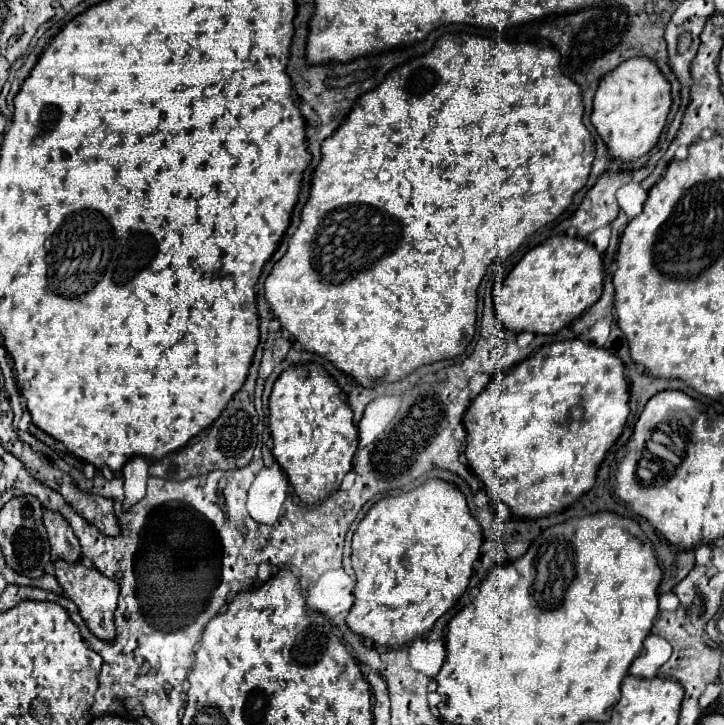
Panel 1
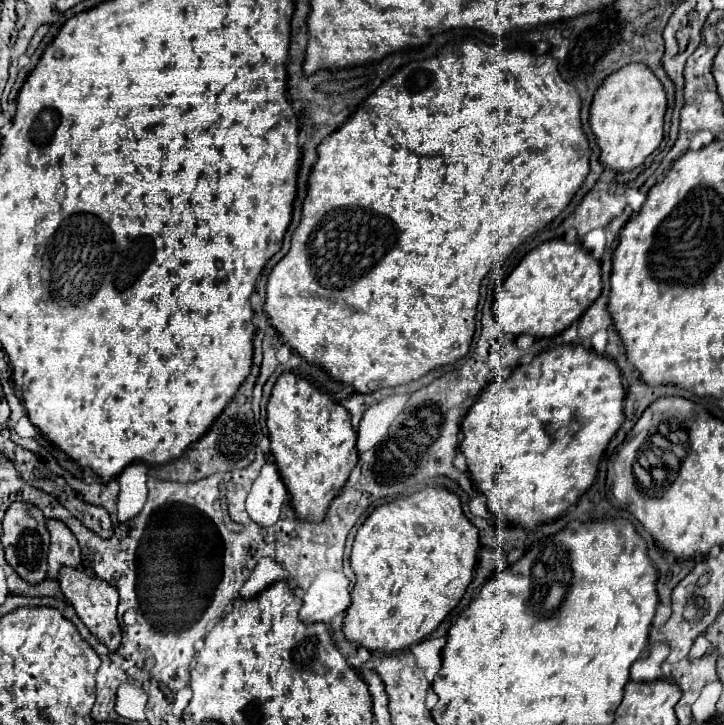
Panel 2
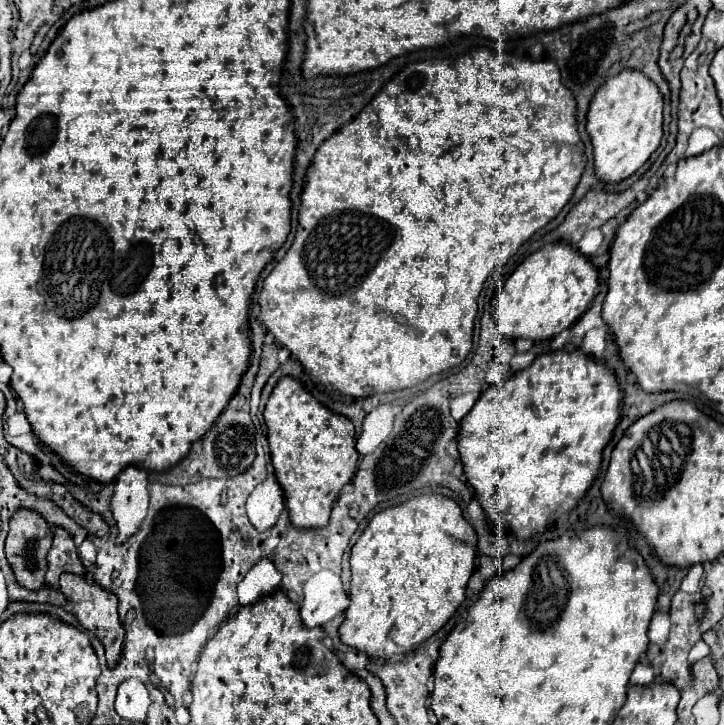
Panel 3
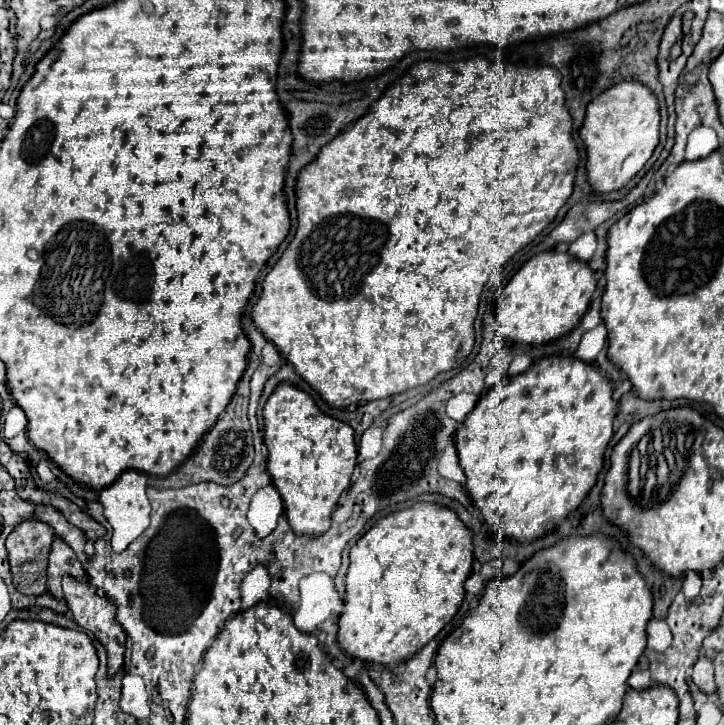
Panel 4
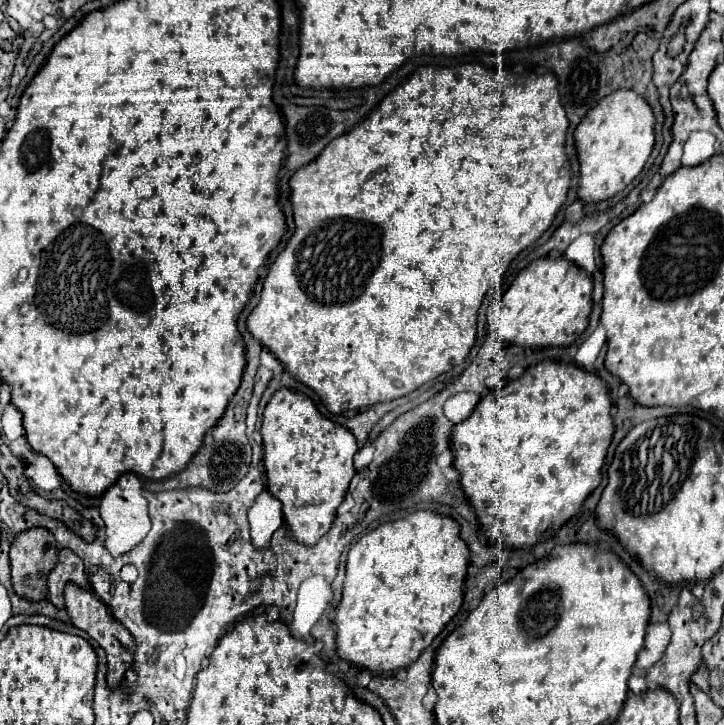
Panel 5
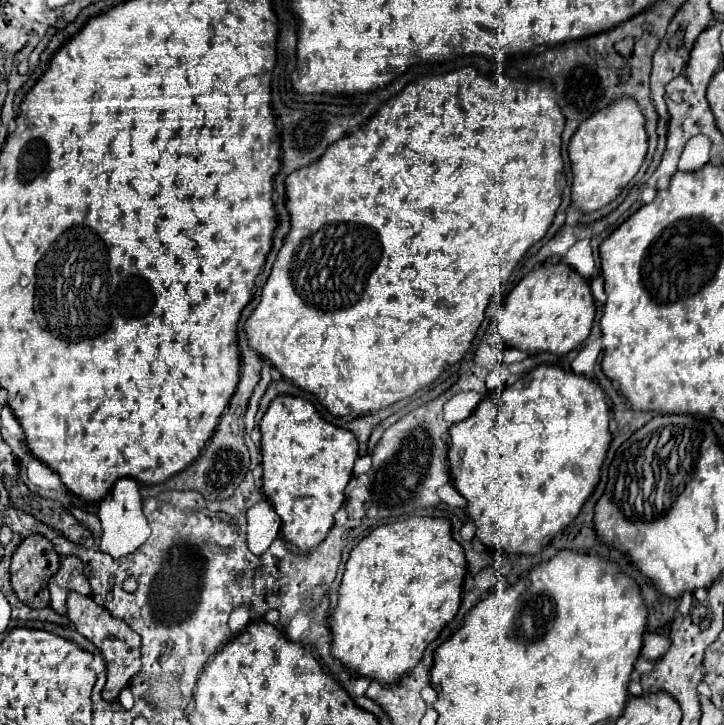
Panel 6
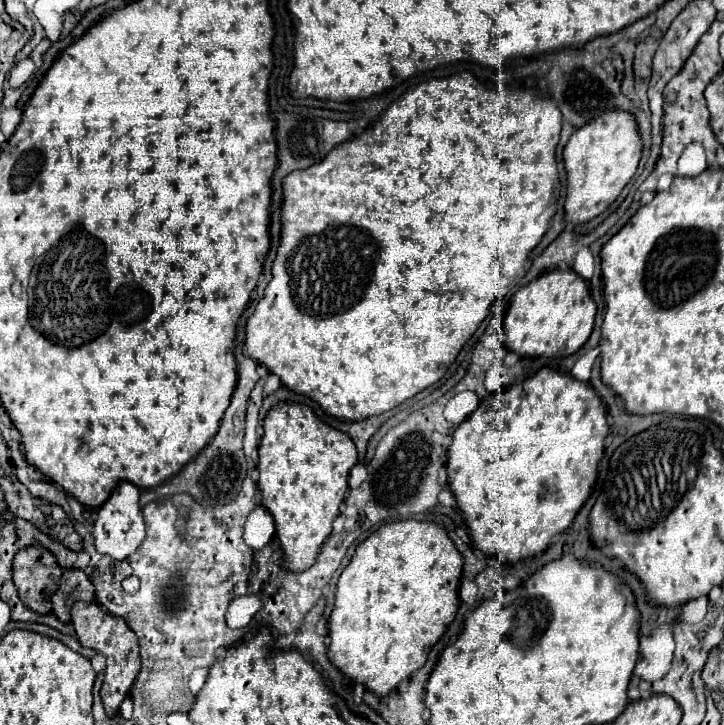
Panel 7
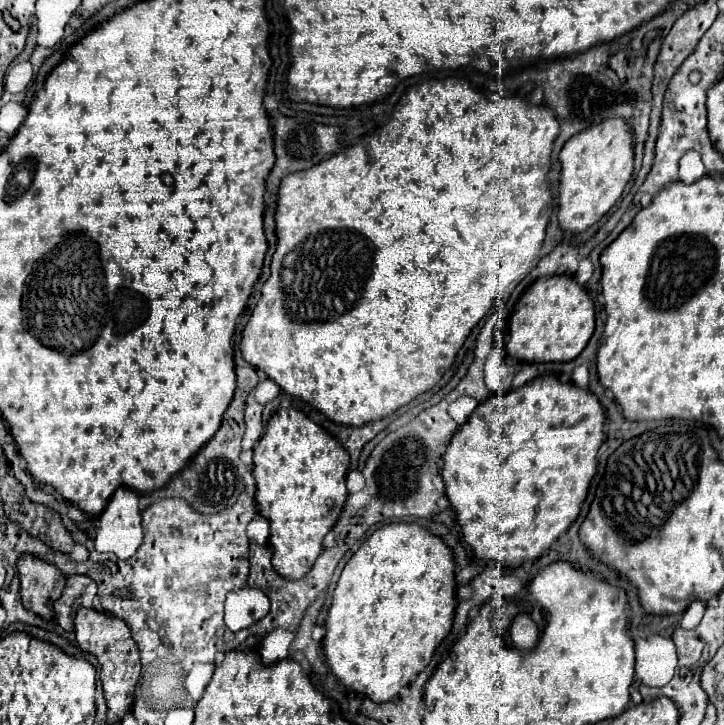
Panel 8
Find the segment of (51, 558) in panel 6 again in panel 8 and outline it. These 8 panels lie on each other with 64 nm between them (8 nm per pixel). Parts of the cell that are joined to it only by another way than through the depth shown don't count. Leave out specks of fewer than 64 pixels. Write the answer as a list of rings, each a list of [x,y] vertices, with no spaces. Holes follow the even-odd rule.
[[[24,554],[18,558],[18,578],[20,578],[20,598],[22,604],[46,618],[54,618],[52,604],[60,598],[60,592],[64,588],[64,574],[50,562],[34,556]]]

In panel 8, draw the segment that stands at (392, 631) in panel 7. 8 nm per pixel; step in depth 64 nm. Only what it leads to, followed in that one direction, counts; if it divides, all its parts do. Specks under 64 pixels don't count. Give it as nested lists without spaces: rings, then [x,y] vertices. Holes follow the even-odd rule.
[[[416,522],[386,524],[386,526],[378,528],[368,540],[364,540],[364,544],[354,552],[354,556],[348,560],[348,564],[344,566],[344,570],[342,570],[342,574],[338,578],[338,584],[334,588],[334,600],[332,600],[332,606],[330,606],[326,624],[324,624],[326,636],[322,640],[322,646],[324,646],[326,662],[328,662],[330,670],[334,672],[334,676],[344,686],[348,686],[352,692],[360,692],[360,694],[368,696],[374,702],[388,702],[394,696],[398,696],[400,688],[408,686],[428,666],[436,646],[444,640],[444,636],[452,628],[452,620],[454,620],[454,612],[456,612],[456,574],[454,574],[454,570],[456,570],[456,560],[452,556],[452,550],[446,546],[446,542],[440,536],[432,534],[428,528],[424,528],[424,526],[416,524]]]

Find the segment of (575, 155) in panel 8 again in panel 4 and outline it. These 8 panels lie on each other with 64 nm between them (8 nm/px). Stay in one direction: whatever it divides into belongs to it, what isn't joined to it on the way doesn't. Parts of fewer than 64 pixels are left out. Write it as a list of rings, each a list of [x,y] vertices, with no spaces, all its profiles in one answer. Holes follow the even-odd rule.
[[[622,80],[606,88],[588,104],[580,136],[588,152],[588,182],[596,192],[626,186],[648,162],[660,138],[660,106],[656,94],[640,80]]]

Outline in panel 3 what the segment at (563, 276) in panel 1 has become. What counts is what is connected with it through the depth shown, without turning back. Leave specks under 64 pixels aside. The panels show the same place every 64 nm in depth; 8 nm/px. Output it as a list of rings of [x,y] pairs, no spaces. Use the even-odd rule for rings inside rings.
[[[546,244],[530,254],[508,278],[492,302],[492,319],[508,338],[548,340],[570,328],[590,306],[598,288],[598,270],[572,244]]]

